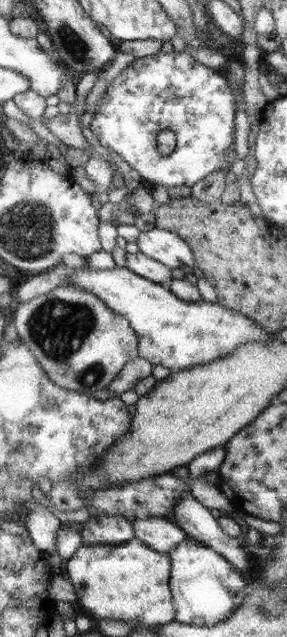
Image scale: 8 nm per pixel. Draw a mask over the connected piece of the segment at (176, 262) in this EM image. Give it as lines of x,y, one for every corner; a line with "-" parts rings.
155,226
140,232
136,243
146,257
159,261
171,270
185,265
193,268
195,265
193,251
187,242
166,229

